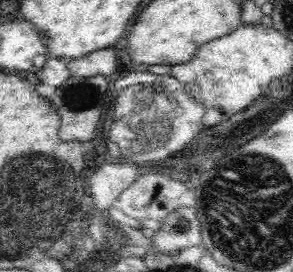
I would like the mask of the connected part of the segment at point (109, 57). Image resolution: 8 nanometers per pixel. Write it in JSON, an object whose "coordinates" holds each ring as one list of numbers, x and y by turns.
{"coordinates":[[114,47,95,50,68,62,70,74,83,77,102,74,110,79,110,76,116,72,116,68,118,68,118,58]]}

